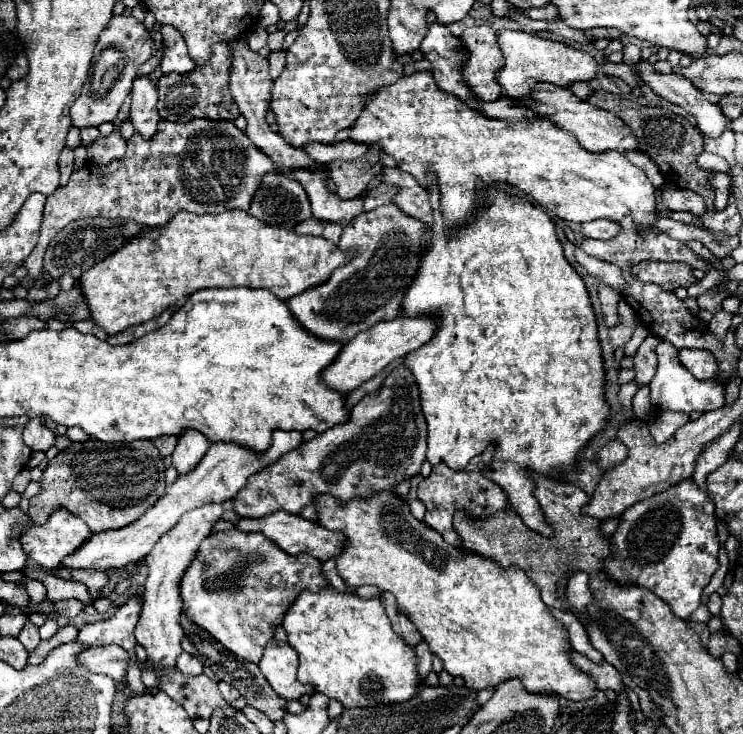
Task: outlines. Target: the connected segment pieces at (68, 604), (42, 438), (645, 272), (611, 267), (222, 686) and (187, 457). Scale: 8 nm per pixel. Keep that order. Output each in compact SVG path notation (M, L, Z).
M61 600L61 602L53 604L53 608L55 608L61 616L73 618L73 616L77 616L77 614L83 612L83 602L79 602L79 600Z
M31 418L23 430L23 440L33 452L47 452L55 444L55 432L41 418Z
M641 262L633 268L633 274L643 282L677 290L679 286L691 286L691 270L691 266L681 262Z
M575 248L575 260L577 260L589 274L593 274L595 278L607 282L609 286L613 286L613 288L621 294L623 274L621 274L621 270L619 270L615 264L603 262L603 260L599 260L599 258L593 258L593 256L585 254L581 248Z
M219 682L219 690L221 690L221 694L225 696L225 700L231 702L235 708L243 710L243 708L247 706L247 700L245 700L233 686L229 686L229 684L225 684L225 682Z
M187 430L183 436L179 436L177 448L175 448L173 456L171 456L173 466L177 468L179 474L191 472L201 462L207 448L209 448L209 440L201 432Z

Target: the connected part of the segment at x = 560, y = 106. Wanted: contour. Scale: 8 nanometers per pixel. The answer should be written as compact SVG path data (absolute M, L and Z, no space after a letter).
M537 84L533 100L519 100L521 104L529 106L531 110L539 112L543 118L551 120L553 124L557 124L559 128L571 132L579 144L589 150L589 152L607 152L607 150L615 150L615 152L627 152L627 150L637 150L637 140L635 134L631 132L631 128L617 118L615 114L601 110L597 106L587 104L585 100L577 98L569 88L561 88L561 86L553 86L553 84Z

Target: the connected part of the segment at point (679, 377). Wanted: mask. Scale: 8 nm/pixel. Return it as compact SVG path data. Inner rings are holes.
M659 342L655 348L655 354L659 358L659 368L655 378L651 380L649 388L651 388L651 402L657 410L677 410L677 412L709 412L709 410L717 410L725 404L723 398L723 386L719 386L717 382L701 382L697 380L685 366L679 364L677 360L677 348L673 344L667 342Z

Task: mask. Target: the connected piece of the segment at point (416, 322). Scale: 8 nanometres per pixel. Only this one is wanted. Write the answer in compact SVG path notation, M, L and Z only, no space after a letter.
M397 316L395 320L379 322L375 324L375 328L359 332L359 336L355 336L343 346L337 360L327 366L327 370L323 370L323 380L329 388L347 394L369 378L373 378L383 368L387 368L393 360L399 360L429 342L429 338L437 332L437 326L439 320L435 320L435 316Z

